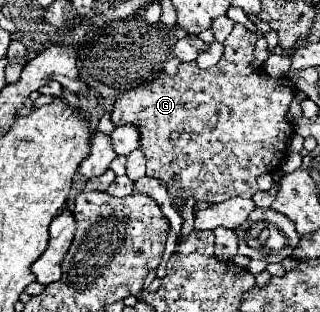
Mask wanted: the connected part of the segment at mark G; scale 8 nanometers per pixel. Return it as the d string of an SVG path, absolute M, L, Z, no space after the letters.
M235 23L223 43L225 51L221 61L211 69L199 69L195 61L181 63L175 77L161 73L153 81L119 95L111 113L113 123L139 125L141 151L147 159L147 175L165 181L171 197L193 197L195 201L205 203L221 203L231 197L251 199L259 191L257 177L261 173L273 173L283 163L287 141L293 135L293 125L285 119L285 113L295 97L295 87L287 77L273 79L263 71L251 69L255 41L255 33L247 31L241 23Z

